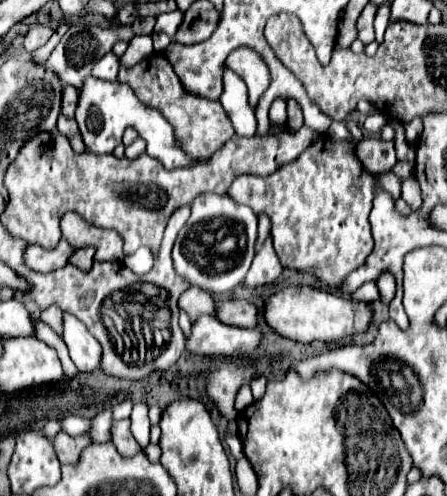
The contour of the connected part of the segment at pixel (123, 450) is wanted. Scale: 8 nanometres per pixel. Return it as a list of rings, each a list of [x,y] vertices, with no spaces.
[[[129,419],[125,421],[113,421],[113,445],[123,457],[137,455],[141,451],[141,445],[133,439],[129,431]]]

